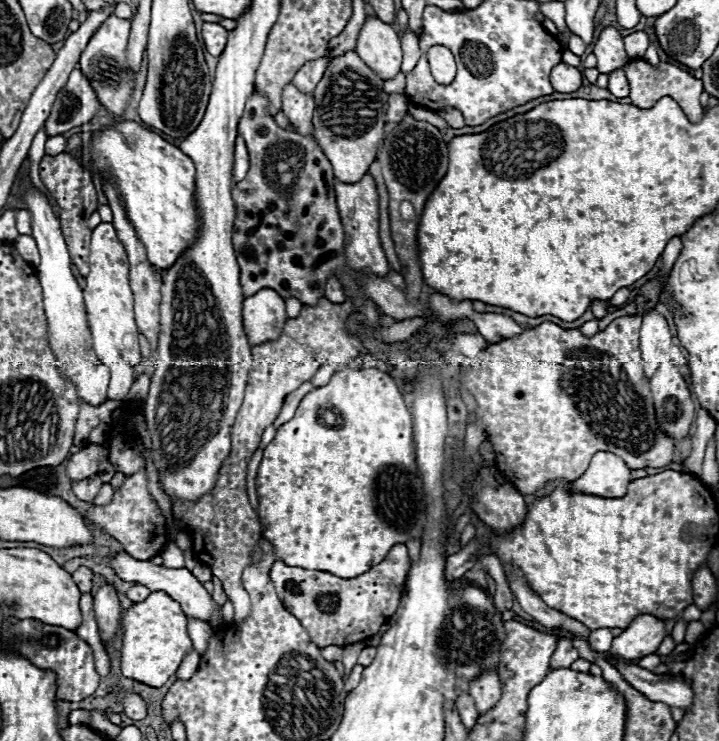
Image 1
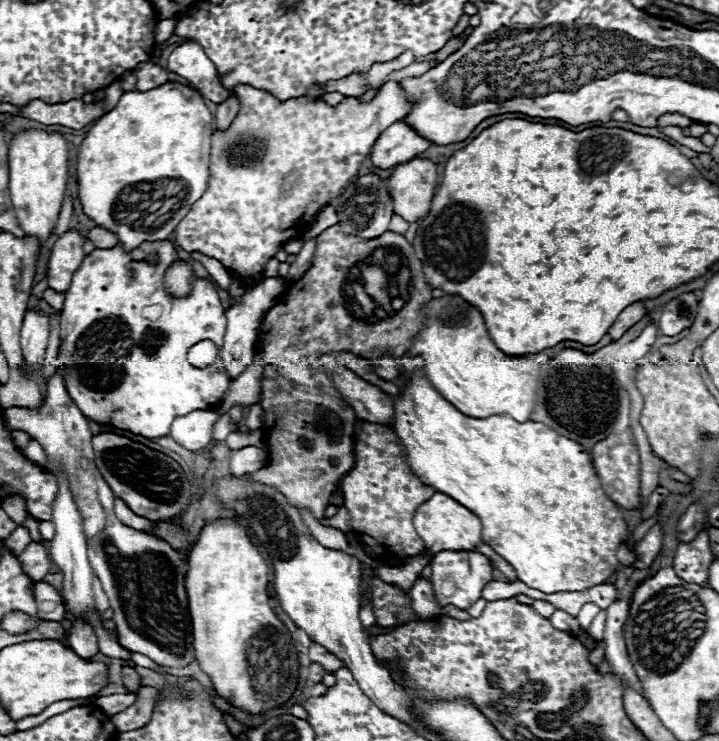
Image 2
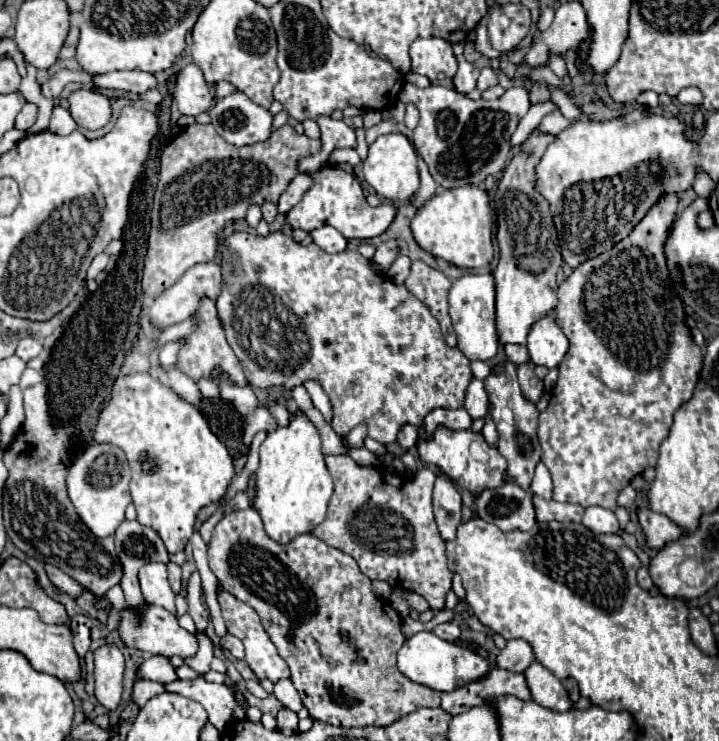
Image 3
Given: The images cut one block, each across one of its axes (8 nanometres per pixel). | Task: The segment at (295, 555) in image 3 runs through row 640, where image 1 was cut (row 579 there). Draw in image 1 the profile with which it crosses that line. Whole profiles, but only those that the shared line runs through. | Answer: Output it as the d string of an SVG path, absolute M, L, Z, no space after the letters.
M396 544L380 564L372 566L368 572L356 578L338 578L328 572L286 566L280 560L274 562L270 578L274 580L276 592L286 610L302 622L310 634L310 640L318 648L326 648L346 646L374 636L380 626L386 624L388 618L396 612L408 568L408 550L404 544Z

